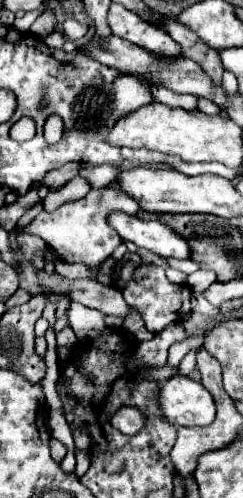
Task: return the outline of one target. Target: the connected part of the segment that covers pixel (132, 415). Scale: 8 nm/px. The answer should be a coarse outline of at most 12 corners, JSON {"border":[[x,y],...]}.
{"border":[[137,407],[119,409],[111,425],[125,435],[143,427]]}

